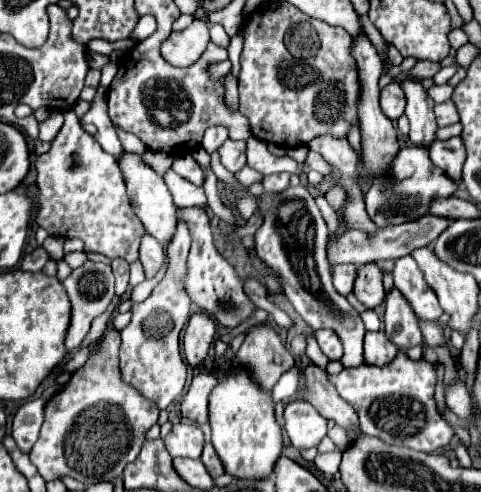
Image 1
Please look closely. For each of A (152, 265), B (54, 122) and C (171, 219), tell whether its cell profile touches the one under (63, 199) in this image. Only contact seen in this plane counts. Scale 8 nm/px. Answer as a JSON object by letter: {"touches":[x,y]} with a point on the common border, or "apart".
{"A":{"touches":[139,246]},"B":{"touches":[60,128]},"C":{"touches":[129,198]}}

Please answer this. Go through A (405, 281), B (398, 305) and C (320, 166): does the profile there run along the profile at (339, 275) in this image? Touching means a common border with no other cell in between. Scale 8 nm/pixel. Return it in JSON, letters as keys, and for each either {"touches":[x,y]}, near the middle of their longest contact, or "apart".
{"A":"apart","B":"apart","C":"apart"}

